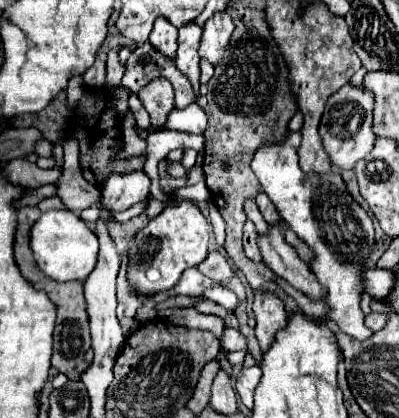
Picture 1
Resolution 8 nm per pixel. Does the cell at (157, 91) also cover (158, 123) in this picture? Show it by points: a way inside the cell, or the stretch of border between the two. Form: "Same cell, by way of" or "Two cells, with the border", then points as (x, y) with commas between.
Same cell, by way of (151, 105)

